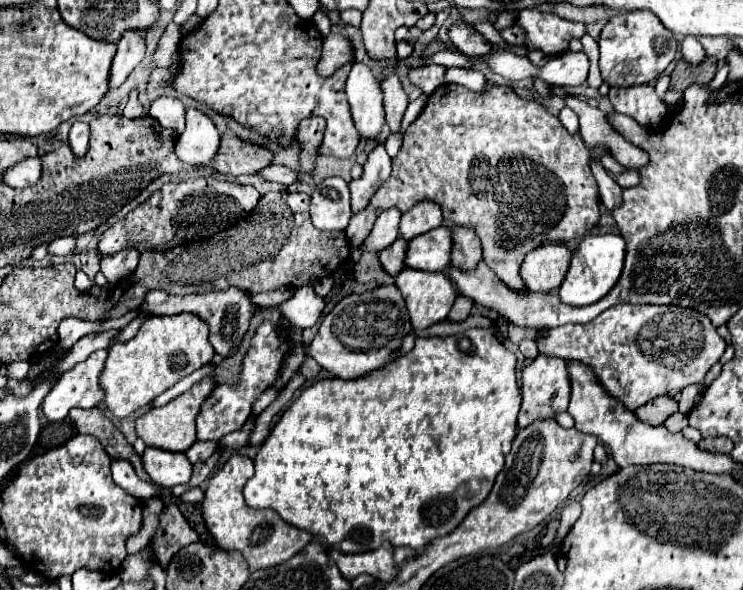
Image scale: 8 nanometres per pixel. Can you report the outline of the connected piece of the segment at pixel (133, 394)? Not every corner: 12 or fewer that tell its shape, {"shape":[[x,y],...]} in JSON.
{"shape":[[193,313],[149,317],[109,347],[105,407],[129,417],[211,363]]}

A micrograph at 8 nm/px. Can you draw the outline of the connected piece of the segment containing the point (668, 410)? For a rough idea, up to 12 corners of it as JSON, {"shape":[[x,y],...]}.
{"shape":[[661,395],[635,415],[649,425],[663,425],[677,413],[677,401]]}

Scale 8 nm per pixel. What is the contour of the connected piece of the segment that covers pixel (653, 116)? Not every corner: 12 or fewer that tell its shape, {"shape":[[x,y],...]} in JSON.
{"shape":[[651,85],[611,87],[617,113],[655,129],[667,115]]}

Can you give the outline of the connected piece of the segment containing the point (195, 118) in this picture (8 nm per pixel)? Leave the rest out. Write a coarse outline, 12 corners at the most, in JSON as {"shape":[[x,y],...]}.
{"shape":[[191,107],[175,153],[207,165],[219,147],[211,117]]}

